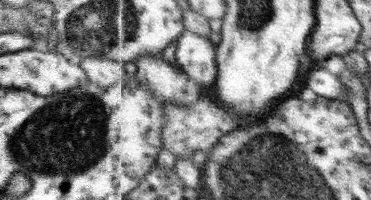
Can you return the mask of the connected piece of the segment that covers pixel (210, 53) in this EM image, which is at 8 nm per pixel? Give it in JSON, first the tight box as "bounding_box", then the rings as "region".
{"bounding_box":[177,31,220,92],"region":[[[186,31],[177,42],[178,65],[210,92],[220,76],[218,46],[209,35]]]}

